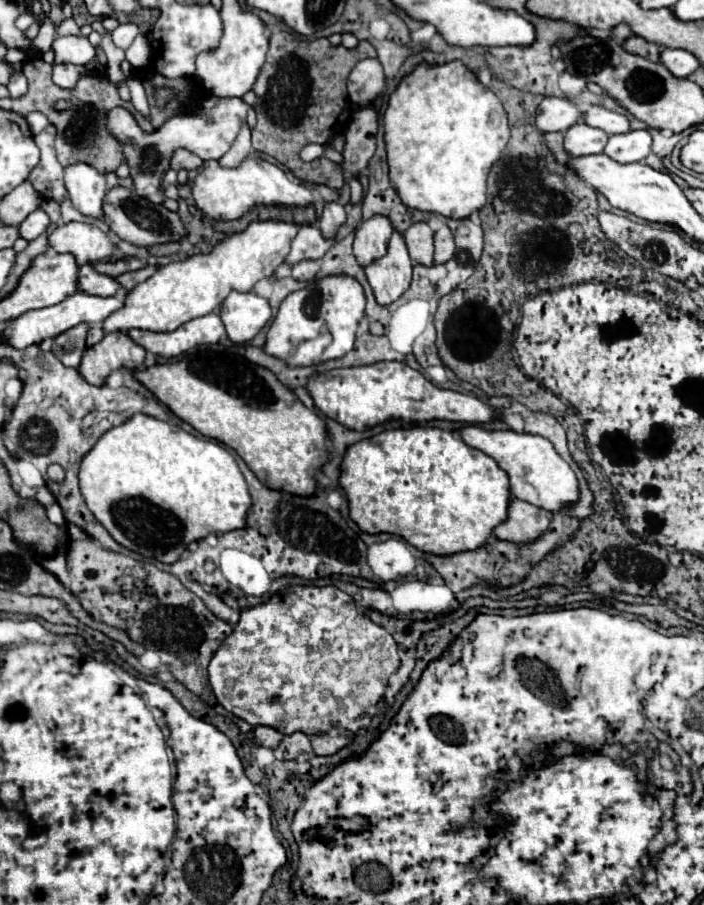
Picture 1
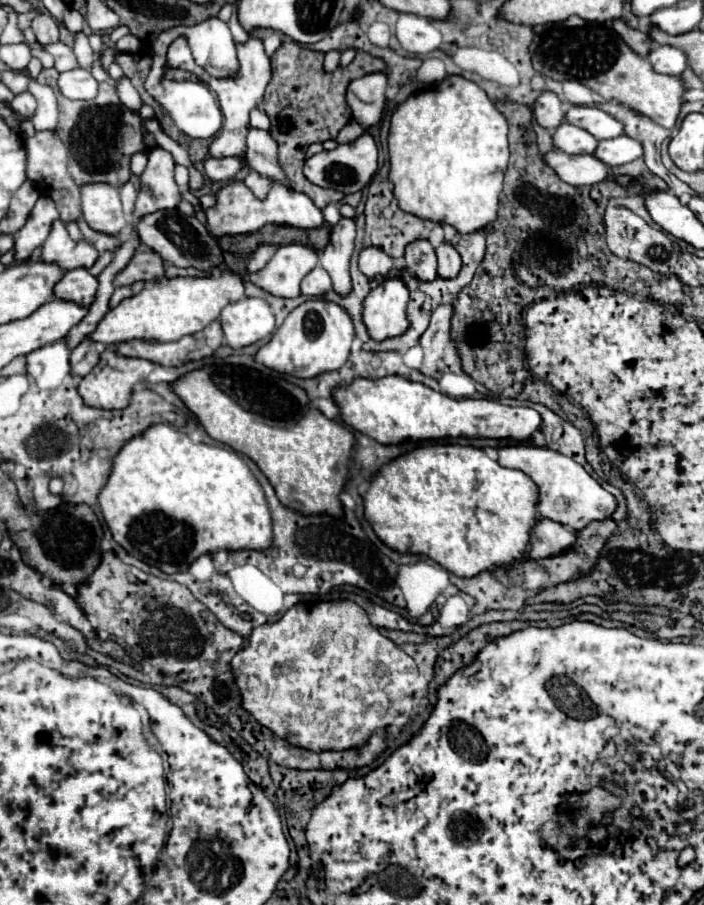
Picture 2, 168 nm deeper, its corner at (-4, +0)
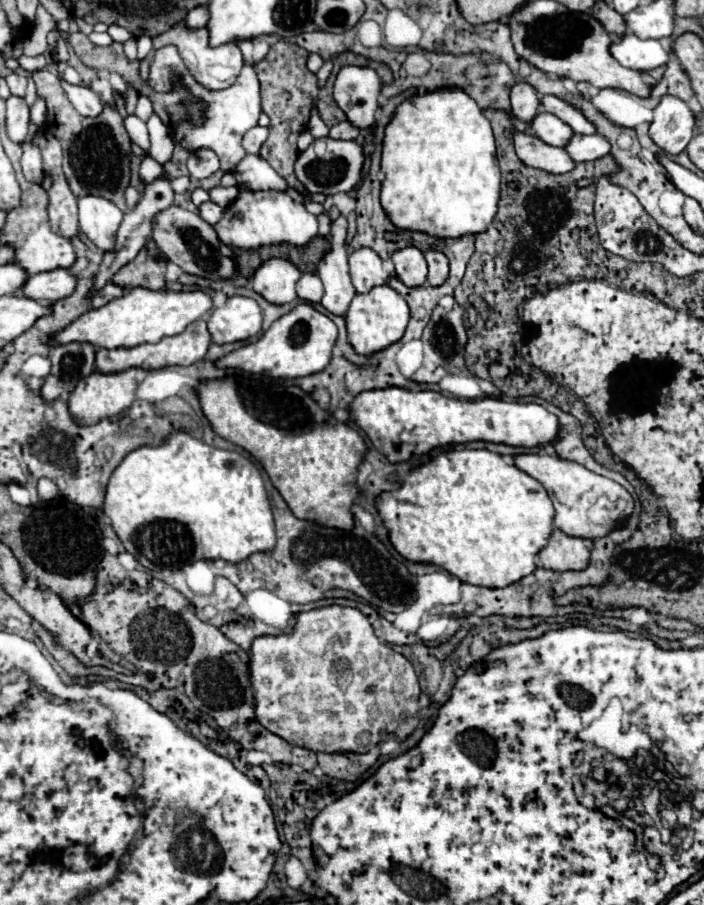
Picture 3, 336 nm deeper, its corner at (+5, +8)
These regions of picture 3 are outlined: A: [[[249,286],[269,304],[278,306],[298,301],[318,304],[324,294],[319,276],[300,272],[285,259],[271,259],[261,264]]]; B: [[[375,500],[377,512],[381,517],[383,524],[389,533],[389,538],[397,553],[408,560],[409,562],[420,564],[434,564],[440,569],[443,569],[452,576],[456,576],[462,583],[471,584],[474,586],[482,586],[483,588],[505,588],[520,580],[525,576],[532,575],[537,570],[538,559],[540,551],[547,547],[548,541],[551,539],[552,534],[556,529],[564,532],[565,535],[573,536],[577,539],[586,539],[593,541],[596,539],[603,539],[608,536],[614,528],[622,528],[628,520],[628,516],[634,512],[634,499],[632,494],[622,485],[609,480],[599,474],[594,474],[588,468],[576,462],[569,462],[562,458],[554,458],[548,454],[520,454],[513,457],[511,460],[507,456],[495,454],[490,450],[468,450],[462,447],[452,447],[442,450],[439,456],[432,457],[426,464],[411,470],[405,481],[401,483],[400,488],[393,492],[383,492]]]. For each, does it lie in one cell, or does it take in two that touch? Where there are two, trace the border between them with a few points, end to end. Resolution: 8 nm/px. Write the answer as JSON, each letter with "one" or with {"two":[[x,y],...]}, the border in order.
{"A":{"two":[[302,272],[295,285],[298,300]]},"B":{"two":[[511,459],[515,465],[543,485],[554,508],[553,523],[557,528]]}}

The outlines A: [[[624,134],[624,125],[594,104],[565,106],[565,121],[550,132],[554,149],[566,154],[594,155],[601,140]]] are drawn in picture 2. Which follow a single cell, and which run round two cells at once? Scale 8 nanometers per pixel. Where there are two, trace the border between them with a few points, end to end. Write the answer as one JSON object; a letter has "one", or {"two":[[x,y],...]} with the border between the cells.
{"A":{"two":[[565,121],[583,127],[599,141]]}}

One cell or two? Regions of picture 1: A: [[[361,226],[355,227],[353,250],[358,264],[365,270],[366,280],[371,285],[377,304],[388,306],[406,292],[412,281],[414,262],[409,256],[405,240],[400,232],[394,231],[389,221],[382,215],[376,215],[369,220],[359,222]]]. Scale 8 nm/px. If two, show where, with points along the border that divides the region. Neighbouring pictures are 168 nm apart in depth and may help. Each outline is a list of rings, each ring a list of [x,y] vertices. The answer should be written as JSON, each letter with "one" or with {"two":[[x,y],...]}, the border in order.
{"A":{"two":[[393,230],[385,253],[364,268]]}}

